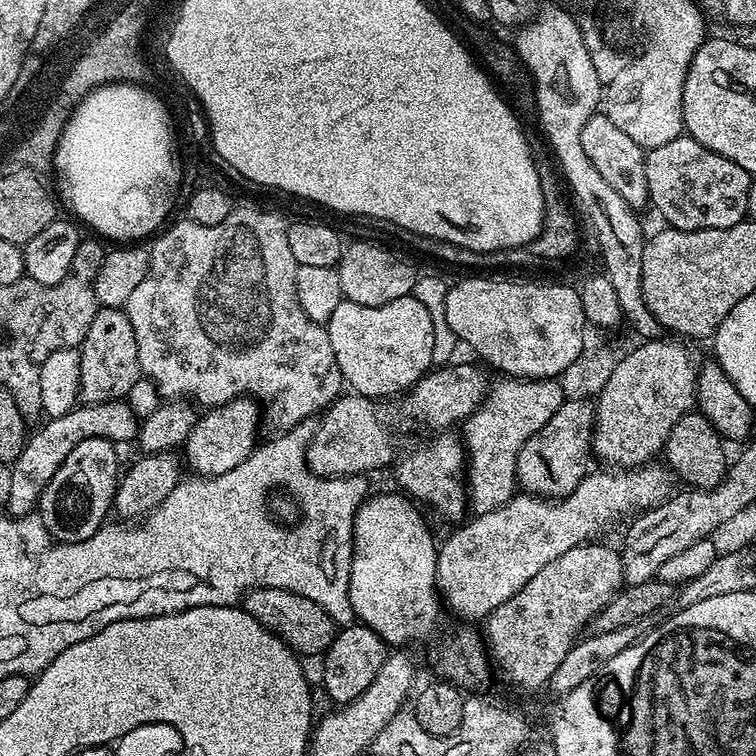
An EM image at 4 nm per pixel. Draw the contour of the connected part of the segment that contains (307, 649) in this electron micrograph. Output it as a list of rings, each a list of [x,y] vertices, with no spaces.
[[[251,588],[242,597],[242,607],[246,614],[250,614],[250,618],[254,618],[266,630],[280,637],[293,652],[304,658],[307,656],[323,657],[334,642],[338,631],[335,619],[321,604],[302,594],[294,594],[290,590]]]

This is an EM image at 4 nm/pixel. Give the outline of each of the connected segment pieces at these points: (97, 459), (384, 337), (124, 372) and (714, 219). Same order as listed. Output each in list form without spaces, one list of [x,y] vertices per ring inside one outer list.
[[[90,437],[86,441],[80,442],[78,446],[74,447],[74,450],[70,450],[70,454],[66,454],[66,462],[62,462],[62,466],[58,466],[58,470],[54,470],[54,478],[50,478],[50,482],[46,482],[38,505],[39,518],[49,534],[52,535],[53,541],[61,544],[77,544],[90,539],[97,530],[104,527],[116,498],[118,483],[116,450],[118,450],[117,445],[106,438]]]
[[[412,295],[396,298],[394,301],[378,307],[361,306],[342,298],[337,309],[328,319],[326,327],[341,379],[347,385],[349,383],[353,387],[351,389],[359,396],[382,400],[384,396],[390,396],[400,391],[403,393],[411,389],[413,384],[416,384],[433,365],[431,358],[434,331],[430,313]]]
[[[100,308],[86,330],[86,338],[80,343],[80,395],[85,404],[123,401],[131,387],[141,379],[138,362],[138,342],[134,338],[134,326],[123,308]]]
[[[685,134],[674,138],[674,142],[666,142],[666,146],[647,149],[644,161],[648,199],[651,207],[660,211],[667,227],[693,232],[707,228],[729,228],[746,219],[753,173],[742,170],[742,166],[730,162],[730,158],[722,158],[722,154],[714,154],[714,150],[706,150],[706,146],[702,146],[702,142],[693,136]]]

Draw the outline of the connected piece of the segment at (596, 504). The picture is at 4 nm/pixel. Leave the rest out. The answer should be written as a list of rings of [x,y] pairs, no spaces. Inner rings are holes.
[[[656,466],[604,470],[608,472],[592,470],[568,496],[551,500],[516,494],[500,508],[473,515],[469,524],[450,533],[439,545],[436,583],[443,603],[468,620],[483,621],[502,602],[514,598],[558,554],[566,554],[566,550],[599,537],[596,535],[603,528],[610,527],[612,520],[627,512],[636,514],[661,503],[670,492],[669,473],[663,467],[652,467]]]

